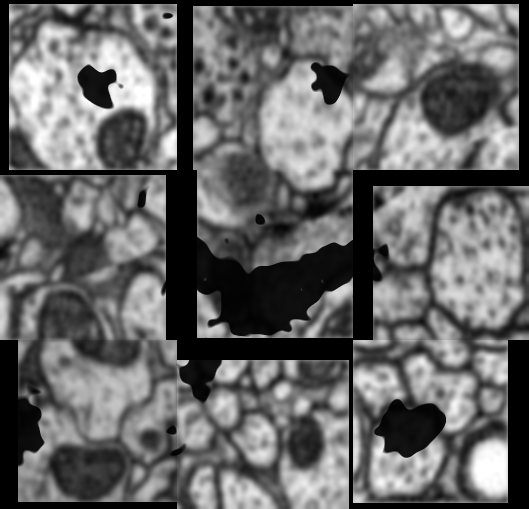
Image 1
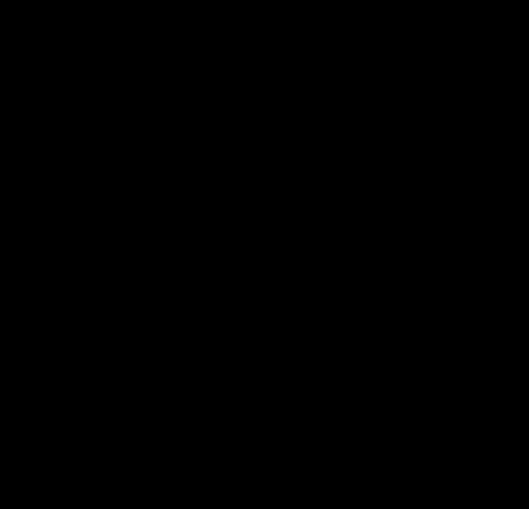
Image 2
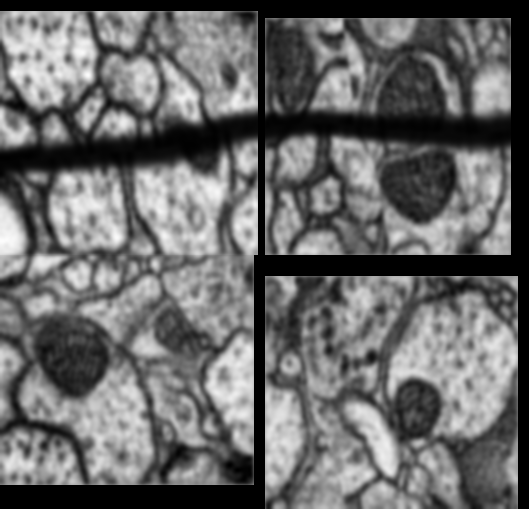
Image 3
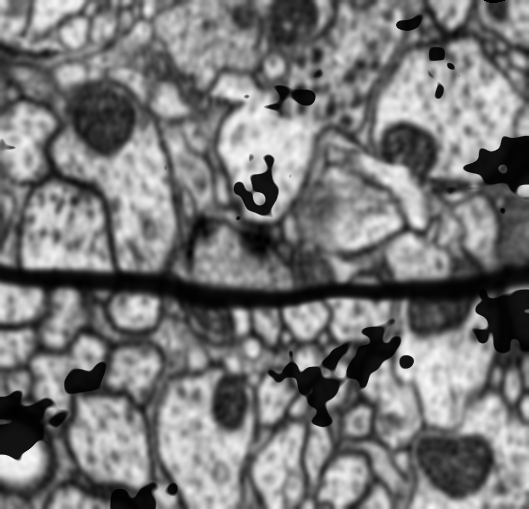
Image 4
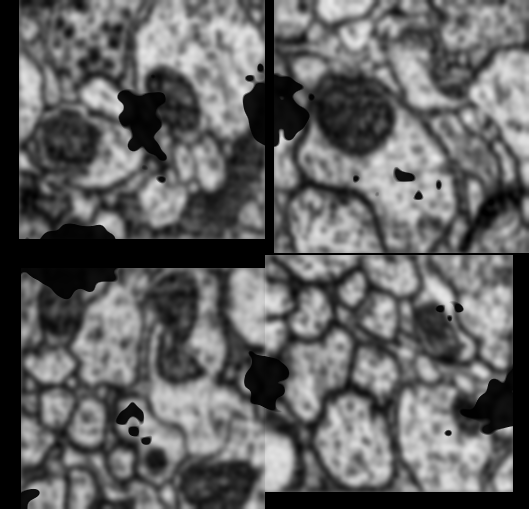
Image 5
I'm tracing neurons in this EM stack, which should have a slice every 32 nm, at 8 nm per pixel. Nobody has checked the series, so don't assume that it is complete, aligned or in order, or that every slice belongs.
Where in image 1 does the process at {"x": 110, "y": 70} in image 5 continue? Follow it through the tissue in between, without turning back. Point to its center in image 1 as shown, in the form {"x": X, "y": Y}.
{"x": 217, "y": 72}

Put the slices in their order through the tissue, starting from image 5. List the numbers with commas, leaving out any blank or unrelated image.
5, 1, 4, 3

